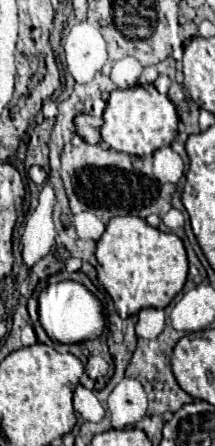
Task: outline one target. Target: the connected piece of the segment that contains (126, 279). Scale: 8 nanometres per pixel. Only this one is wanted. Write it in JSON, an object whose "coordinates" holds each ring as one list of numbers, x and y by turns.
{"coordinates":[[136,215,108,221,106,231,96,245,96,259,98,281,110,293,122,319,128,319,144,307,164,309,182,291,188,275,188,259,182,239,174,233,150,227]]}

